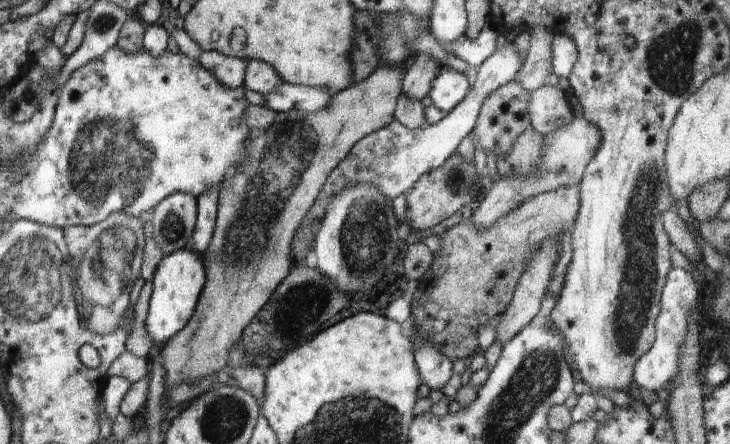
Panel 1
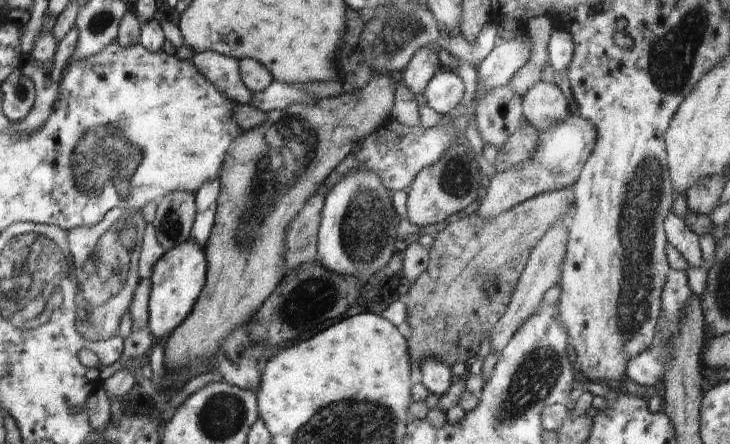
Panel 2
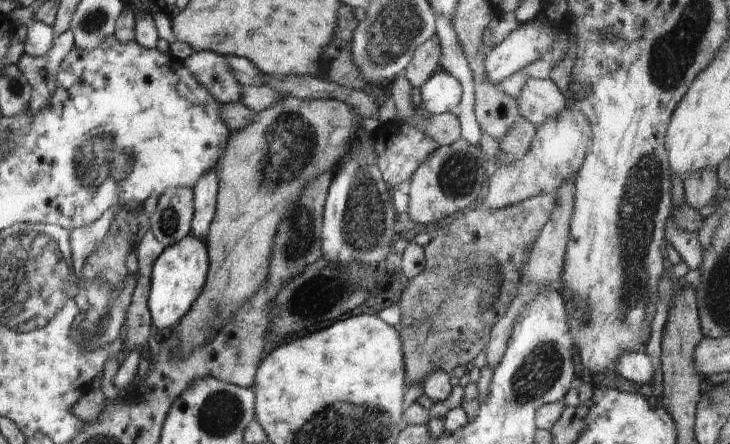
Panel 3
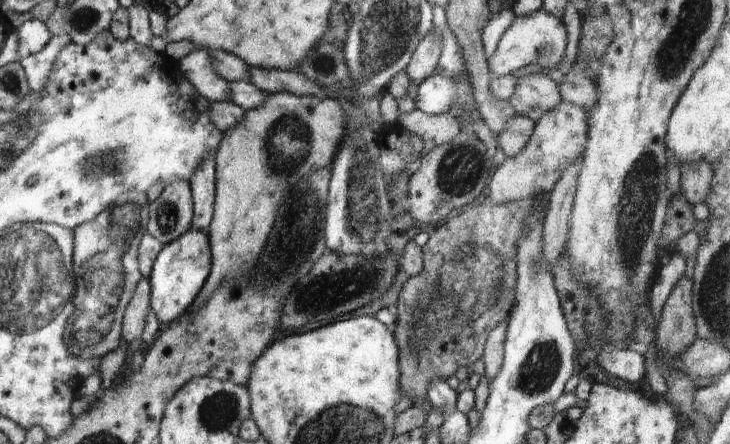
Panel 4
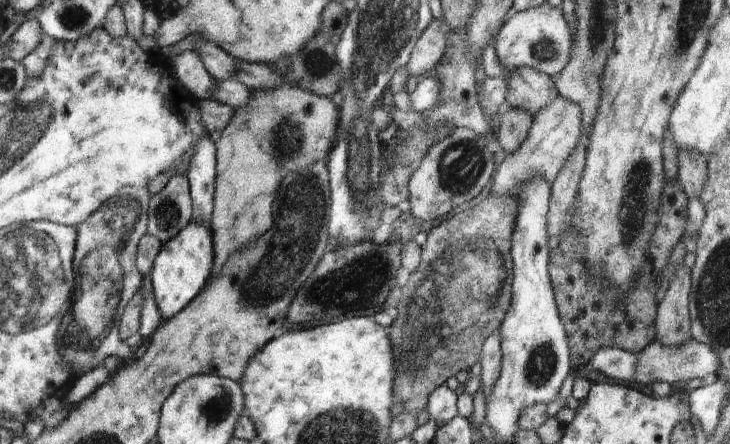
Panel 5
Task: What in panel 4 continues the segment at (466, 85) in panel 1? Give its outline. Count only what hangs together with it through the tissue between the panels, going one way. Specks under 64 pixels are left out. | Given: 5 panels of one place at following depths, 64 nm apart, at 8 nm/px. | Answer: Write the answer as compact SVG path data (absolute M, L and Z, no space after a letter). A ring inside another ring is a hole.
M436 71L418 85L415 106L422 112L439 115L452 108L456 95L457 87L453 78Z

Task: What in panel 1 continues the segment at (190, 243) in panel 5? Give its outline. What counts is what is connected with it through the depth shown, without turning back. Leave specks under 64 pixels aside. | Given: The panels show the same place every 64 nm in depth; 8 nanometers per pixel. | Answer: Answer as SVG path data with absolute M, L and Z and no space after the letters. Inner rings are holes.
M188 245L165 255L156 267L149 309L145 320L146 332L158 344L168 342L190 320L206 282L206 271L202 254L194 252Z

